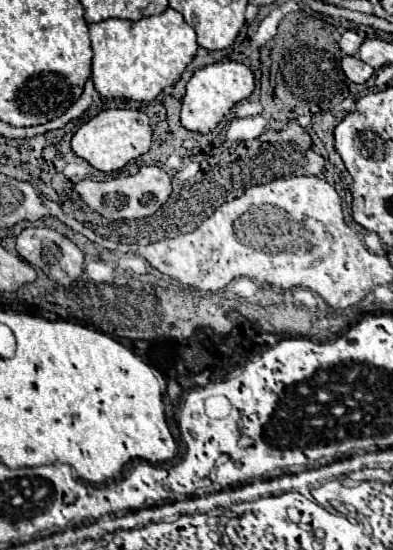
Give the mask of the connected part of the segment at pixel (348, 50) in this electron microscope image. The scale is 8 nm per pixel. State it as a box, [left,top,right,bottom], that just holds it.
[339,31,363,57]

